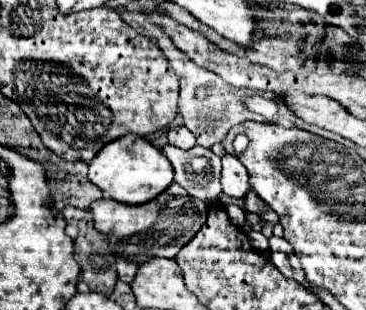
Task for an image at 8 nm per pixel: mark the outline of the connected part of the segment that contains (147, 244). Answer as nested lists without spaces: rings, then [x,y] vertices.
[[[173,183],[167,191],[145,205],[123,205],[111,199],[99,199],[91,203],[91,213],[95,229],[107,235],[111,245],[117,243],[117,247],[109,247],[113,255],[133,263],[145,263],[151,257],[173,259],[179,249],[189,243],[189,239],[193,239],[193,235],[203,227],[207,207],[199,199],[187,195],[181,185]]]

